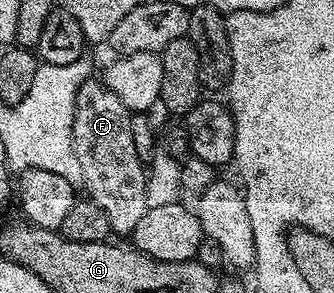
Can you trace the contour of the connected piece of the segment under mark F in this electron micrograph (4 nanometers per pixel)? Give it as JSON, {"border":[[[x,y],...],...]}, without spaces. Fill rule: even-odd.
{"border":[[[91,77],[89,80],[81,85],[77,91],[76,108],[73,109],[73,125],[72,125],[72,139],[73,139],[73,153],[77,155],[78,164],[81,165],[81,173],[84,174],[82,186],[87,189],[85,191],[86,198],[92,199],[97,205],[101,205],[101,209],[105,209],[105,217],[109,221],[112,232],[116,236],[123,235],[123,237],[130,236],[133,229],[137,229],[137,221],[141,221],[141,217],[145,217],[147,212],[147,172],[145,170],[145,163],[139,157],[135,145],[133,145],[133,134],[130,128],[130,117],[132,112],[128,111],[126,105],[117,97],[117,93],[113,93],[105,86],[98,78]]]}

